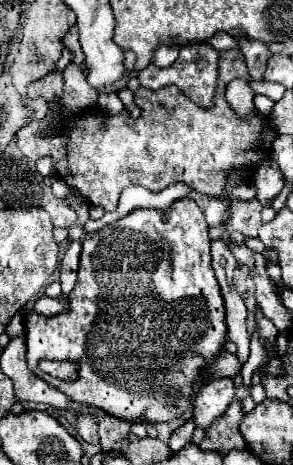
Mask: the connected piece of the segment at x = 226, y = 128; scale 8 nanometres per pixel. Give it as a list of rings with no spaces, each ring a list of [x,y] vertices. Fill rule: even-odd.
[[[227,51],[221,55],[219,81],[217,81],[217,89],[221,89],[221,93],[217,93],[217,101],[215,101],[213,109],[201,109],[201,107],[193,105],[193,101],[189,101],[189,97],[185,97],[175,85],[169,85],[169,87],[157,89],[157,91],[139,89],[135,93],[135,103],[141,107],[139,119],[131,119],[127,111],[117,117],[105,115],[103,111],[83,111],[83,113],[79,113],[79,117],[77,115],[63,117],[61,115],[63,73],[51,71],[49,75],[33,81],[27,89],[27,95],[31,99],[43,97],[47,101],[49,113],[41,121],[29,121],[25,127],[21,127],[17,131],[17,145],[19,145],[21,153],[31,163],[35,163],[41,157],[51,157],[53,165],[55,165],[55,173],[71,189],[77,189],[93,207],[103,207],[105,211],[115,211],[121,191],[129,185],[141,185],[149,191],[161,191],[177,181],[183,181],[183,183],[191,185],[193,189],[197,189],[197,193],[201,193],[201,195],[219,197],[219,193],[225,187],[227,169],[231,169],[231,167],[251,169],[253,165],[257,165],[257,161],[265,161],[265,157],[269,157],[269,153],[271,153],[271,143],[275,137],[275,129],[269,125],[269,117],[259,115],[255,111],[249,117],[239,119],[227,105],[225,85],[237,77],[243,77],[245,81],[249,81],[245,59],[237,51]],[[53,117],[57,117],[55,123],[51,123]]]

